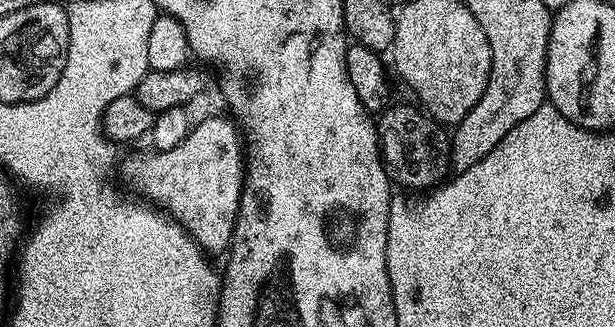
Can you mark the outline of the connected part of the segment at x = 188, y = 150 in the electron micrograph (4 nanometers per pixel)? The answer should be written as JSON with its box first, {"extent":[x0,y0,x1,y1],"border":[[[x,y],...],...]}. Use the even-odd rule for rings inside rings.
{"extent":[130,117,244,255],"border":[[[226,117],[197,122],[184,143],[172,147],[172,151],[150,151],[130,161],[130,183],[140,192],[137,194],[170,214],[207,255],[229,250],[244,180],[244,141],[239,126]]]}

